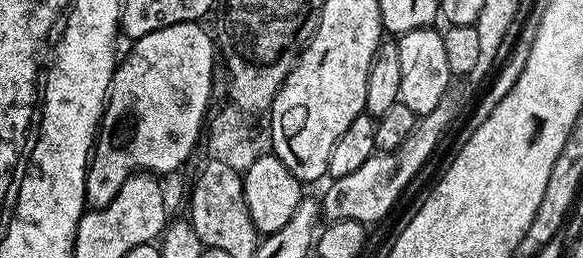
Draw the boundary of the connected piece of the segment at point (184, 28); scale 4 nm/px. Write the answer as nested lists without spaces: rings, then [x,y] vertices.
[[[198,21],[173,23],[173,27],[161,27],[149,35],[134,38],[132,45],[135,46],[128,51],[127,58],[116,64],[107,104],[103,106],[103,120],[87,163],[85,195],[86,204],[92,210],[113,203],[117,191],[140,171],[181,168],[190,159],[195,144],[198,141],[200,144],[209,117],[207,104],[211,101],[211,88],[215,85],[215,61],[217,65],[217,46],[212,34],[208,30],[206,33],[203,27]]]

